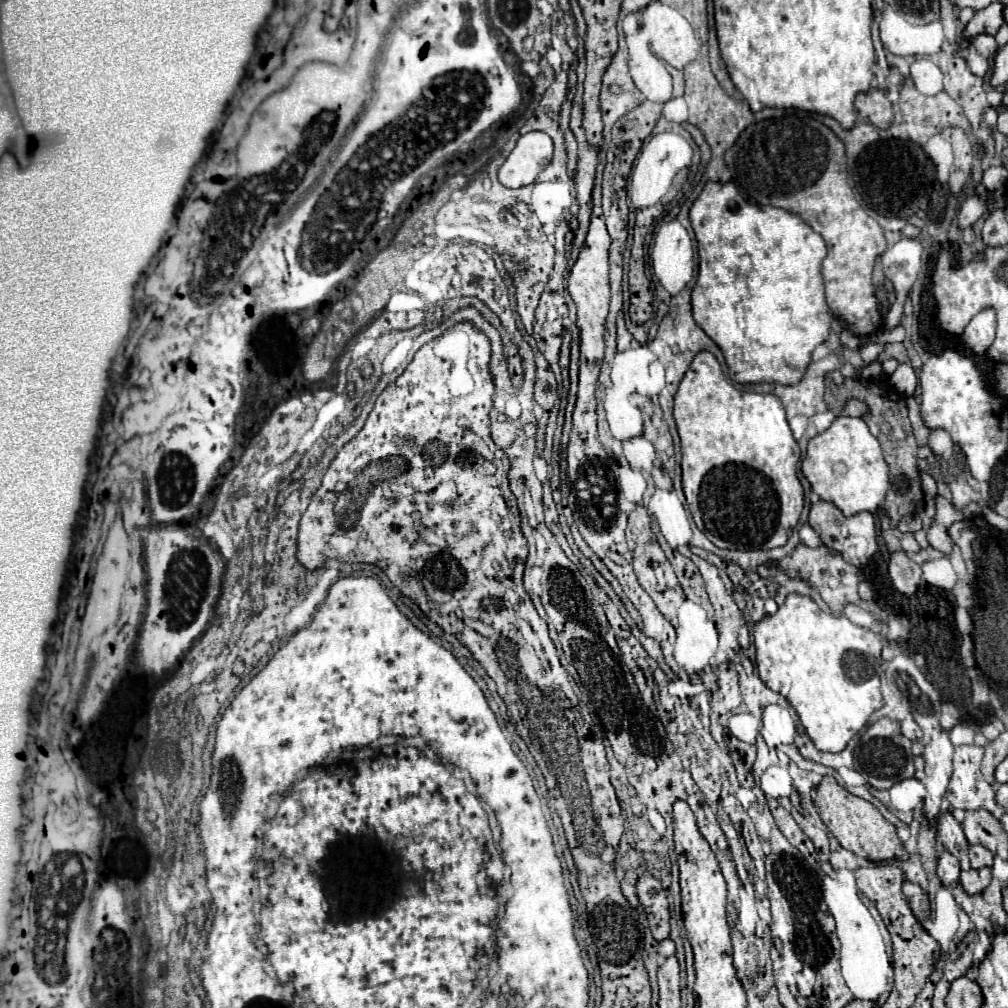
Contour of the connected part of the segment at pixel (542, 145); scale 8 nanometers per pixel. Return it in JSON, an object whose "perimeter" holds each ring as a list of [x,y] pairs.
{"perimeter":[[[528,132],[520,136],[516,148],[510,152],[498,178],[506,188],[520,188],[532,184],[536,176],[550,164],[554,152],[552,138],[544,132]]]}

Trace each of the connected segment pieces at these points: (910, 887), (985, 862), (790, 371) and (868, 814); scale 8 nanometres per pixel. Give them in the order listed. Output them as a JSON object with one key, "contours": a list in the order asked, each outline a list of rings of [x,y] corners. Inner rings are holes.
{"contours":[[[[904,882],[904,896],[908,898],[910,908],[912,908],[914,916],[918,918],[918,922],[928,920],[928,916],[930,916],[930,902],[928,902],[928,896],[924,894],[924,890],[918,884]]],[[[976,844],[976,846],[970,846],[970,862],[972,862],[972,868],[984,868],[984,866],[992,866],[992,860],[994,860],[994,854]]],[[[708,182],[702,190],[702,194],[698,196],[698,200],[692,204],[690,208],[690,220],[692,220],[692,230],[696,236],[696,244],[698,244],[698,254],[700,254],[700,270],[698,270],[698,280],[696,286],[692,290],[692,312],[694,312],[694,320],[696,324],[718,344],[718,348],[722,350],[726,364],[732,372],[728,372],[732,382],[738,384],[760,384],[760,382],[776,382],[776,384],[796,384],[800,382],[800,378],[804,376],[810,360],[812,360],[812,352],[816,346],[824,344],[828,340],[830,334],[830,322],[832,322],[832,312],[826,304],[824,298],[824,282],[822,282],[822,260],[826,258],[826,244],[820,238],[820,234],[816,234],[800,216],[786,212],[782,208],[774,208],[774,206],[766,206],[760,208],[756,204],[750,204],[748,200],[742,198],[740,190],[732,184],[732,182]]],[[[824,776],[820,786],[816,788],[816,800],[814,800],[818,814],[822,822],[828,826],[832,836],[850,852],[854,852],[860,858],[872,860],[872,862],[884,862],[884,860],[906,860],[908,852],[904,850],[896,828],[884,820],[884,816],[876,810],[874,804],[870,804],[864,798],[858,798],[850,794],[846,788],[842,788],[834,776]]]]}

